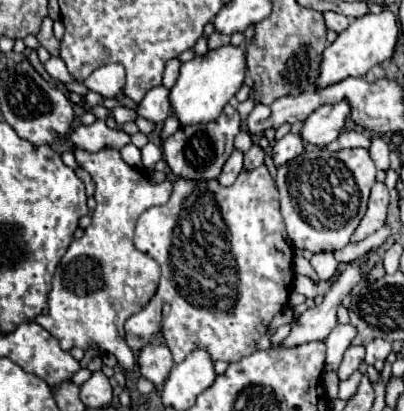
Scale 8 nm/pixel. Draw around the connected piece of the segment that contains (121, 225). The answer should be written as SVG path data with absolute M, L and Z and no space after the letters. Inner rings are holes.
M75 149L75 159L97 185L97 205L85 235L71 243L57 265L53 289L47 297L49 311L37 315L35 321L59 339L65 351L75 345L81 349L97 345L103 353L115 355L121 369L133 371L135 355L123 339L123 323L149 303L159 281L159 265L133 247L133 229L145 209L163 205L169 199L171 181L149 183L137 169L129 167L115 149L103 149L99 153ZM95 279L101 279L99 289L95 289Z

